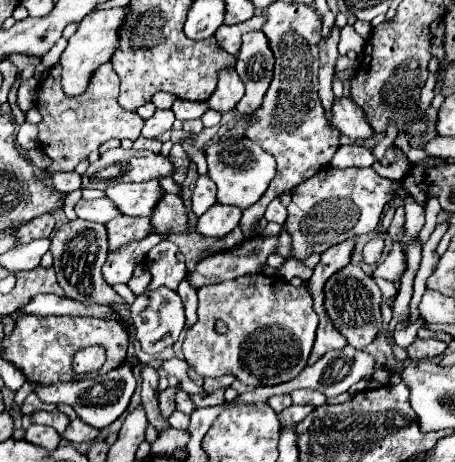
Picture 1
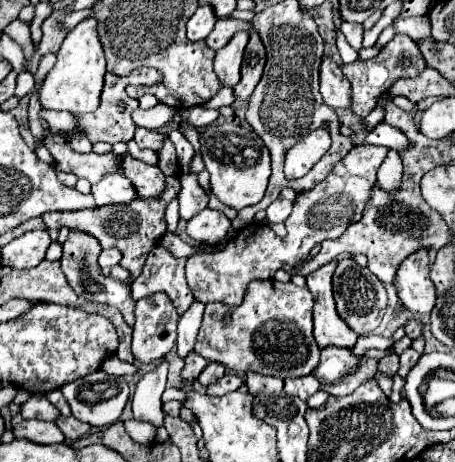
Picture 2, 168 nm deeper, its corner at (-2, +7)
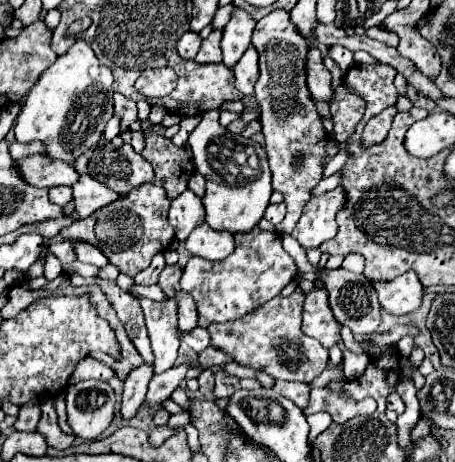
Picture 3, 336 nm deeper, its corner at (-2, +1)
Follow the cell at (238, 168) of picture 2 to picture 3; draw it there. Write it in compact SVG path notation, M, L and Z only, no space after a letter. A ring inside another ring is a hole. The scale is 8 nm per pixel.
M220 109L206 111L198 127L190 133L188 145L194 155L194 167L206 177L206 195L202 197L206 209L206 223L218 231L250 231L262 219L270 195L270 167L266 151L254 139L234 135L218 123Z

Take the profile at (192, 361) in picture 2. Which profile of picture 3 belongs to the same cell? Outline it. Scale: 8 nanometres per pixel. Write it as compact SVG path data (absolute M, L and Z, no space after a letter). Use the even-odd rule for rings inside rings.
M206 347L200 355L198 355L198 369L216 369L216 367L224 367L226 363L230 363L232 357L218 351L216 347Z

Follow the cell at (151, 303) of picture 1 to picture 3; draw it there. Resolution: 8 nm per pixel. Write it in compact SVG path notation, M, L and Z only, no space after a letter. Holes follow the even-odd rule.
M142 363L140 367L136 367L126 377L126 381L124 381L124 393L122 393L122 407L120 407L120 413L126 419L132 417L138 411L138 407L142 405L152 375L154 375L154 365Z

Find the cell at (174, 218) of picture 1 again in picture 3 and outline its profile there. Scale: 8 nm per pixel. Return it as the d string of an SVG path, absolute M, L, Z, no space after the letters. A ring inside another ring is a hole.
M112 143L96 149L90 155L88 175L108 183L108 187L120 195L154 181L152 165L128 143L124 143L120 149L116 149Z

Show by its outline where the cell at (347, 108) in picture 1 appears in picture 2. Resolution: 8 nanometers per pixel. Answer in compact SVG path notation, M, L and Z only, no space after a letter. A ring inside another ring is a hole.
M324 55L320 65L320 93L332 109L348 109L350 105L350 83L328 55Z

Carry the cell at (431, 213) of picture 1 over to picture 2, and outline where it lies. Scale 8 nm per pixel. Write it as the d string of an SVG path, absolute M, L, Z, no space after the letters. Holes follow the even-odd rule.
M420 249L402 261L396 275L396 295L408 311L430 315L436 301L436 289L430 281L426 249Z

